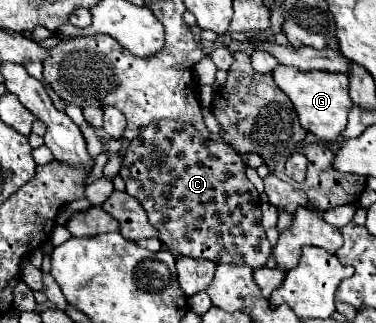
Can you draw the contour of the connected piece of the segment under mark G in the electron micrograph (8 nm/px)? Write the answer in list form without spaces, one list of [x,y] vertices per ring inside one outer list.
[[[277,65],[273,69],[273,79],[277,87],[291,99],[299,123],[305,131],[317,135],[323,141],[337,141],[341,131],[347,125],[347,113],[351,109],[351,99],[349,99],[349,77],[345,73],[329,73],[329,71],[299,71],[297,67],[287,67],[287,65]]]

